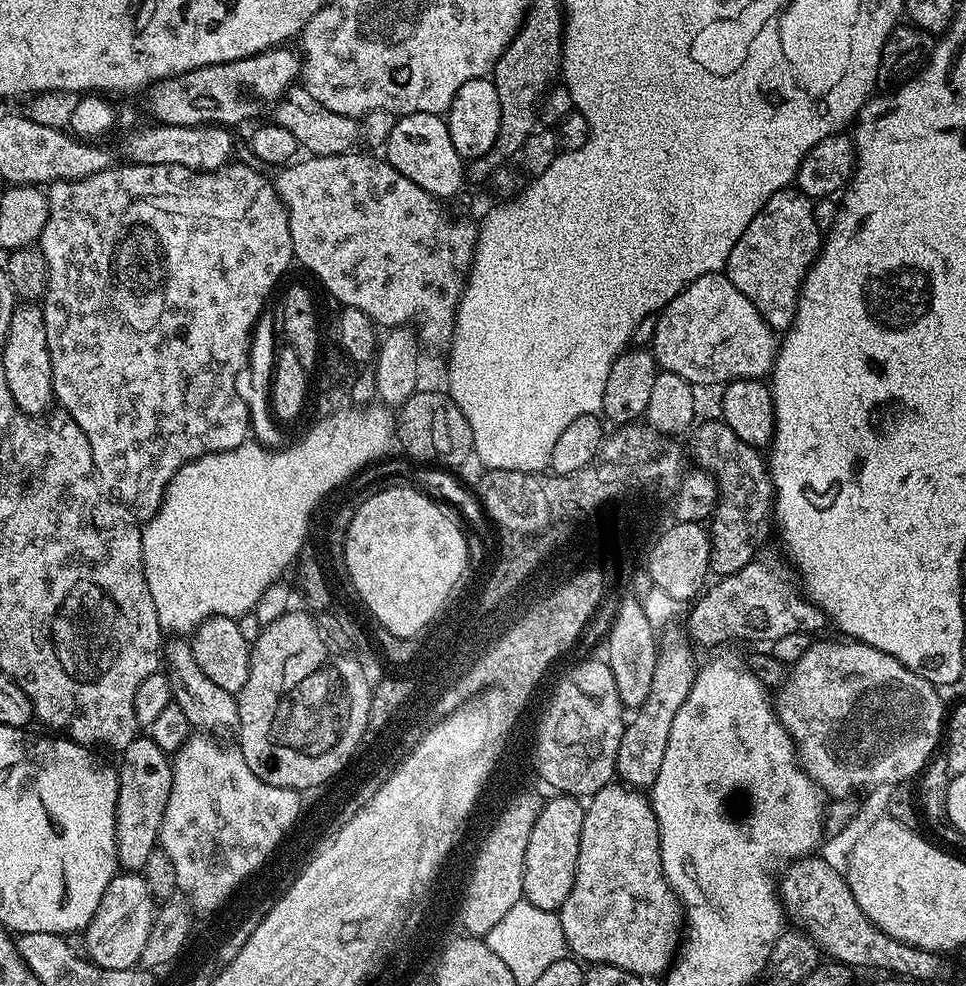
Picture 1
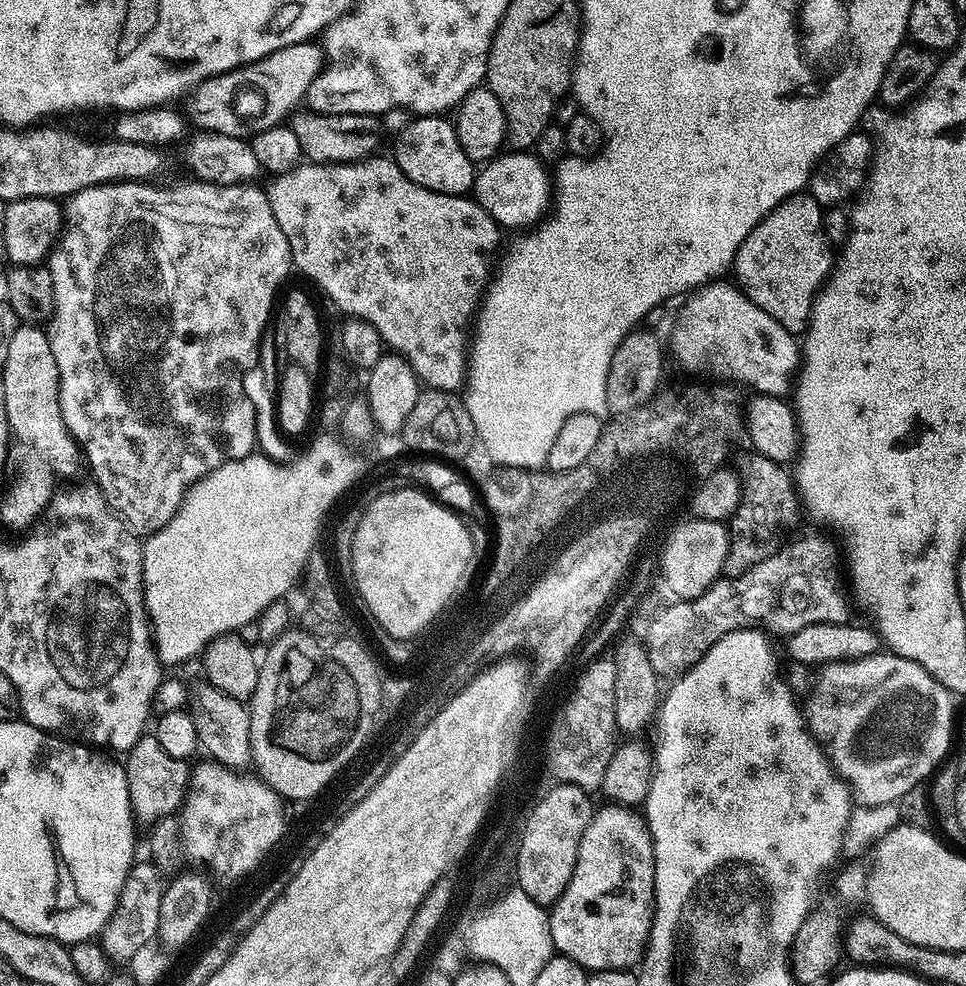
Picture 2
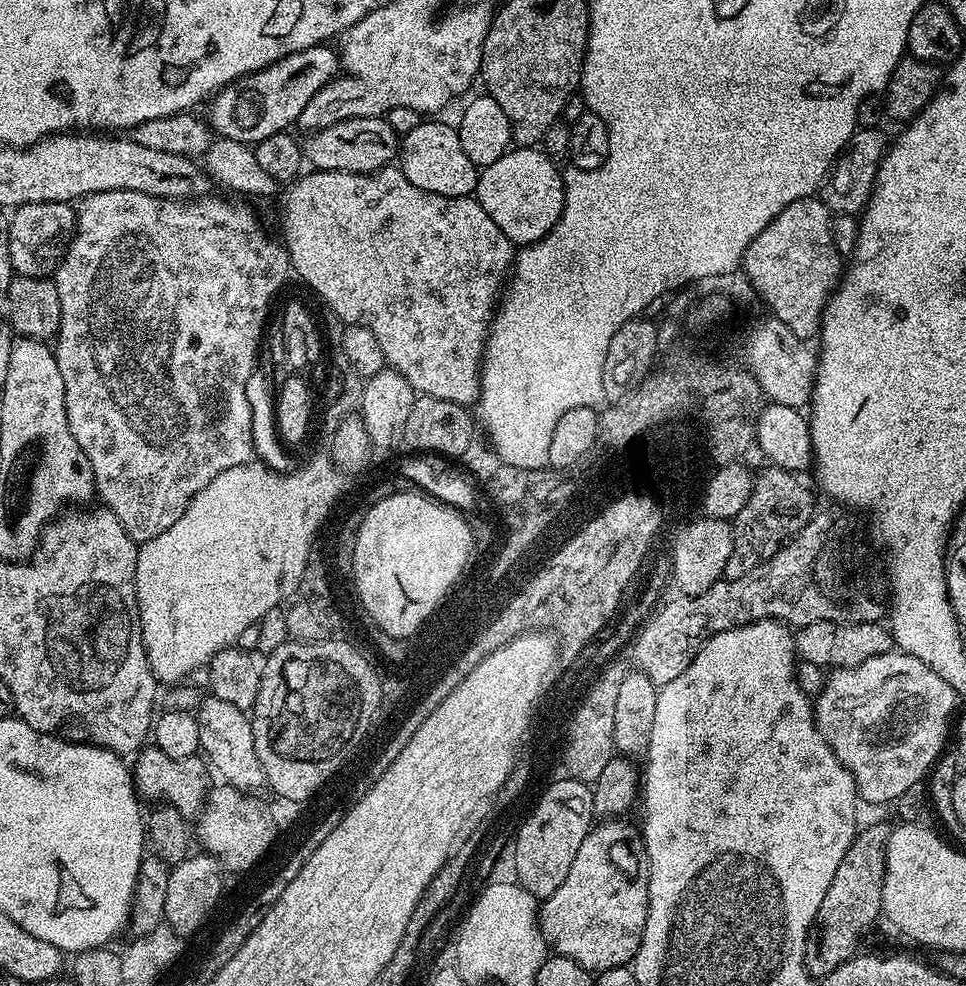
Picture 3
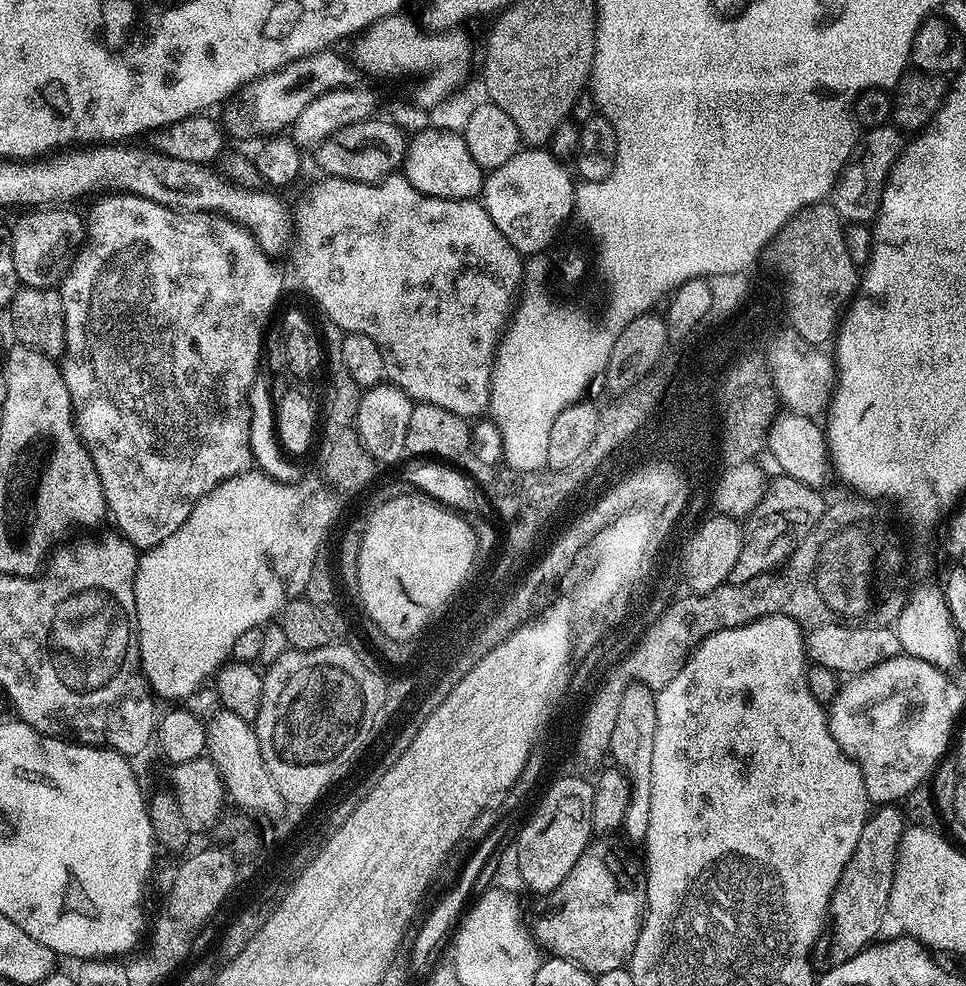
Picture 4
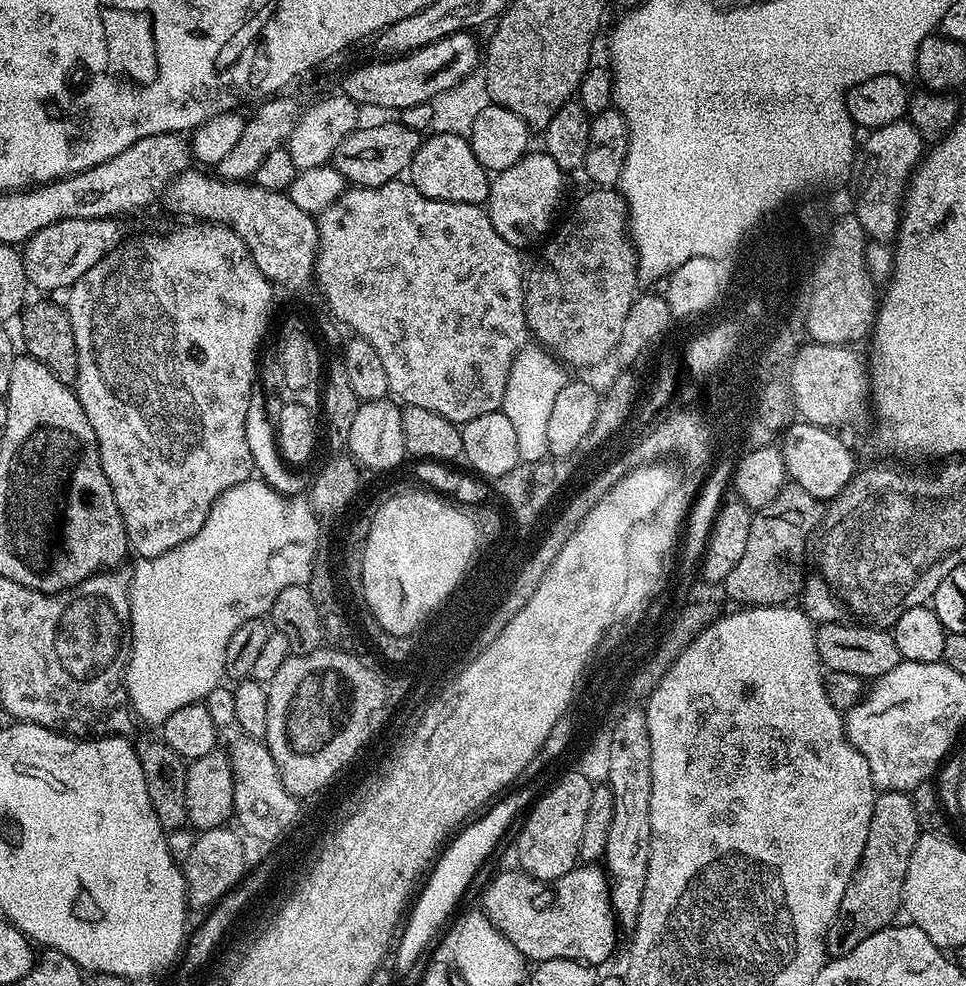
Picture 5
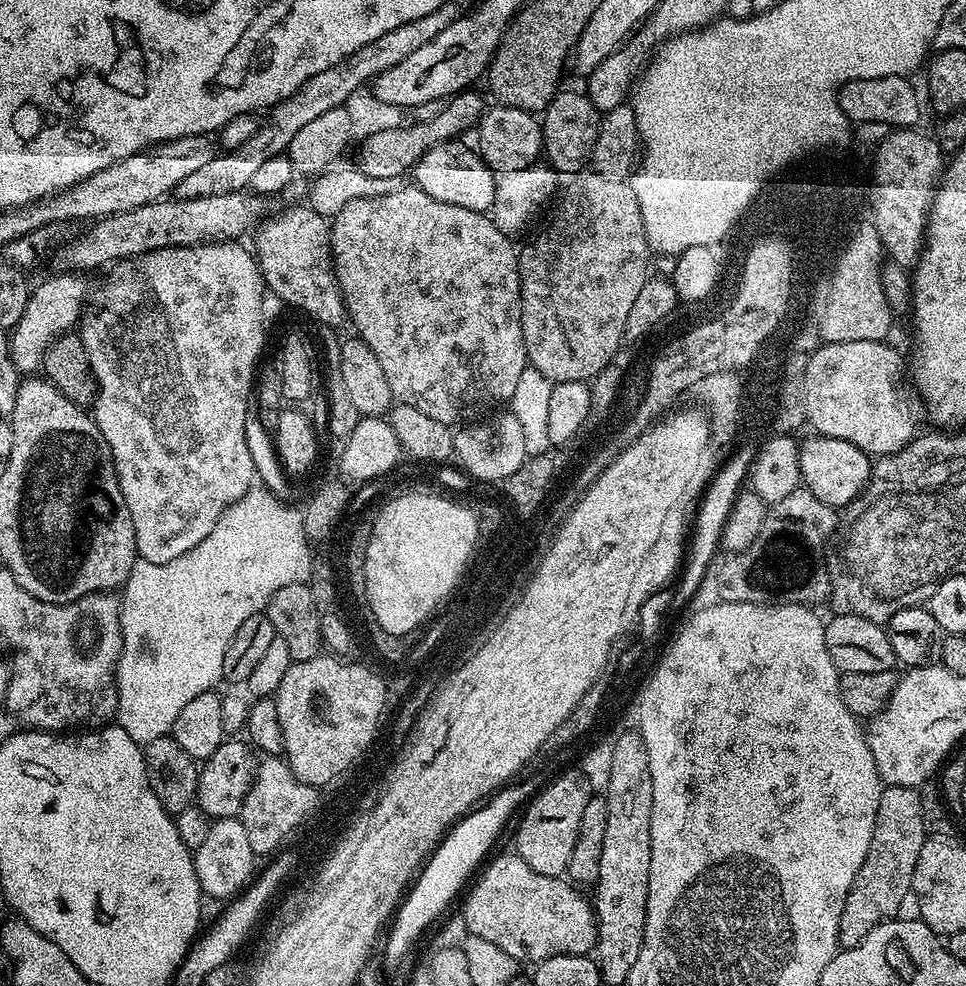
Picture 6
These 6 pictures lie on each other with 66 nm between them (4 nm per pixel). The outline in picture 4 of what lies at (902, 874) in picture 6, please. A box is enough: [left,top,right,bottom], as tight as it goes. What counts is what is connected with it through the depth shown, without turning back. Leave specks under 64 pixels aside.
[814,803,906,970]

